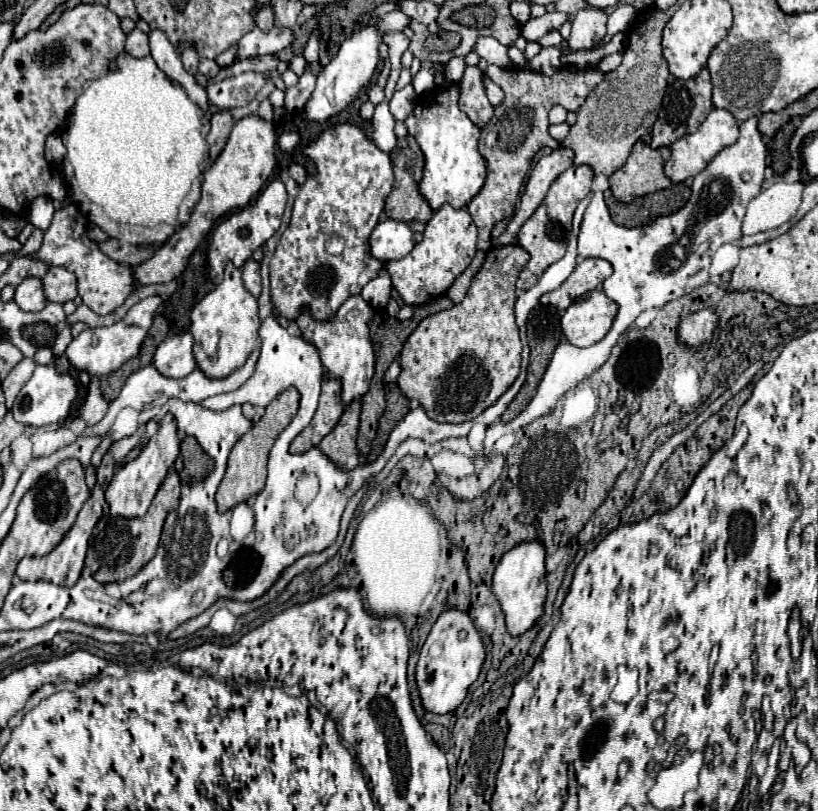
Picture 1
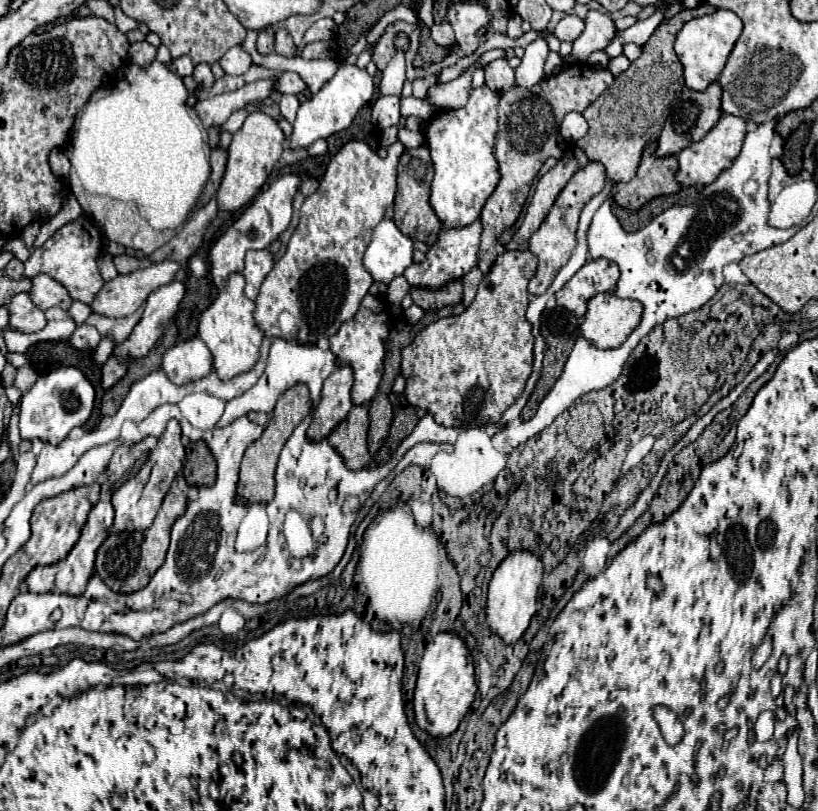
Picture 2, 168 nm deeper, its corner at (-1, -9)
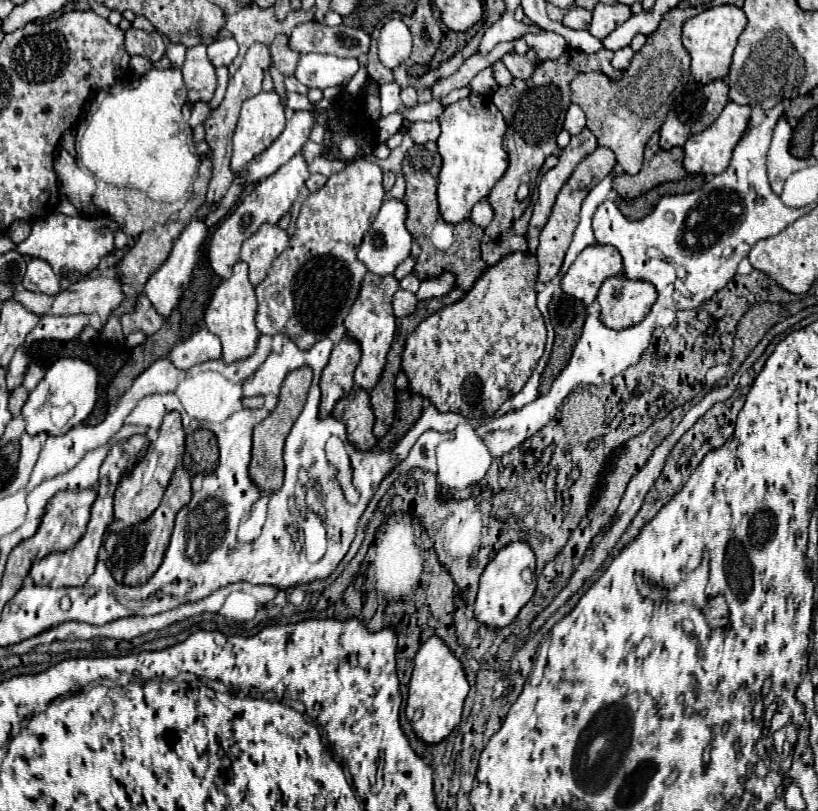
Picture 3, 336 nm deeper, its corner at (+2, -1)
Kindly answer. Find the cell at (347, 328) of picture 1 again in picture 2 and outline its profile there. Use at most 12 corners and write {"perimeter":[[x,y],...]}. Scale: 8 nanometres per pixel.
{"perimeter":[[365,295],[329,349],[353,369],[353,405],[367,405],[383,375],[387,303]]}

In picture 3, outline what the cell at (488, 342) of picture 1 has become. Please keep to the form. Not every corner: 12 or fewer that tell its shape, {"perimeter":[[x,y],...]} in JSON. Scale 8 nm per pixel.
{"perimeter":[[536,257],[488,267],[408,337],[410,389],[492,417],[544,353]]}

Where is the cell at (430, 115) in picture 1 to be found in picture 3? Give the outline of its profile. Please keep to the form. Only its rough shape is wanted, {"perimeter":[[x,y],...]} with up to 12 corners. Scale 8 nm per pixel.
{"perimeter":[[476,93],[438,121],[446,223],[470,217],[508,167],[506,123]]}

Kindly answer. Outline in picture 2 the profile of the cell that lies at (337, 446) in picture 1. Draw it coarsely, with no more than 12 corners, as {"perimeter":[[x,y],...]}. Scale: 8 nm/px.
{"perimeter":[[357,405],[327,437],[351,471],[369,463],[367,407]]}

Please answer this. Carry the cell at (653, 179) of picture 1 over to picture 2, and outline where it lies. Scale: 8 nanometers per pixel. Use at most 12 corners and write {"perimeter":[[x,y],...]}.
{"perimeter":[[643,151],[637,175],[613,185],[613,199],[637,211],[653,197],[677,193],[677,159]]}

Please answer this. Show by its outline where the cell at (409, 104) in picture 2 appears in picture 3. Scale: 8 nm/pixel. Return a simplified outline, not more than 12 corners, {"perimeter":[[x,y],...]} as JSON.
{"perimeter":[[392,113],[376,123],[378,141],[386,143],[388,137],[400,131],[402,115]]}

